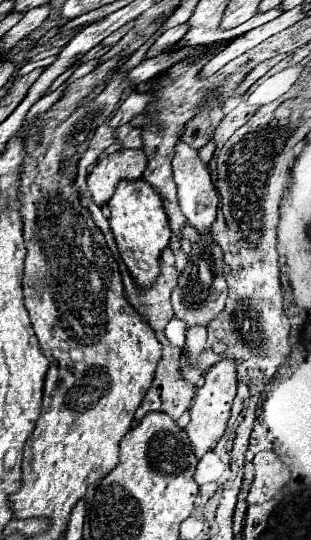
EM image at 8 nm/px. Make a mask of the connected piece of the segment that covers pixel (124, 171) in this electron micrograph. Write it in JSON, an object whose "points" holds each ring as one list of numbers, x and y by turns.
{"points":[[119,150,113,156,103,158,95,164,93,172,87,178,89,192,93,200,103,206,111,200,117,184,121,180,139,180,145,172,147,158,137,150]]}

